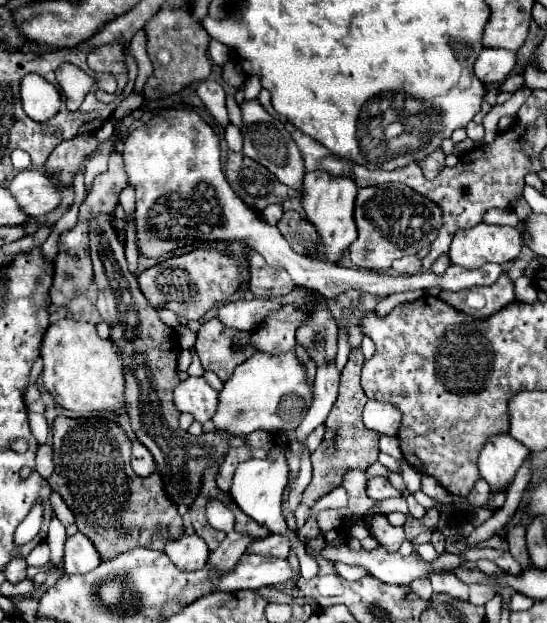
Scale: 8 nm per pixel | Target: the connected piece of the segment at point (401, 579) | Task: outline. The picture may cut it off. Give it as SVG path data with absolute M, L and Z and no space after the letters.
M326 546L326 550L322 554L324 554L324 558L328 558L332 562L346 562L346 564L364 566L372 576L376 576L384 584L396 584L396 586L410 584L414 578L430 576L432 572L436 572L422 558L400 556L398 552L390 554L384 550L384 546L380 546L372 552L368 552L368 550L354 552L348 546L338 546L338 548Z

